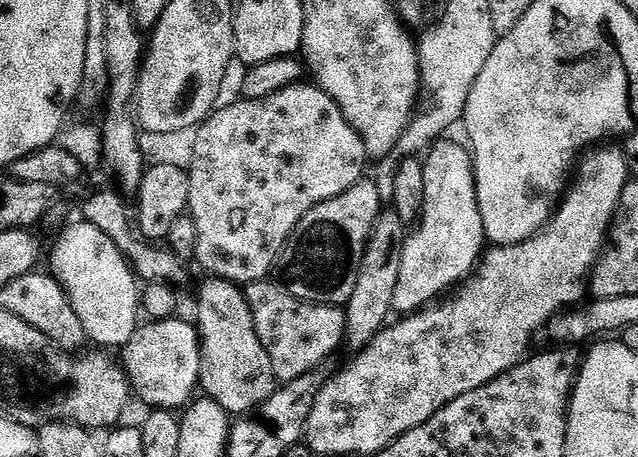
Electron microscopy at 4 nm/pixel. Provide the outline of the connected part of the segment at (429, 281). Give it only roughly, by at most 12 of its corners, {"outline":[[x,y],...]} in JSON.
{"outline":[[433,145],[393,313],[432,306],[487,249],[474,154]]}

